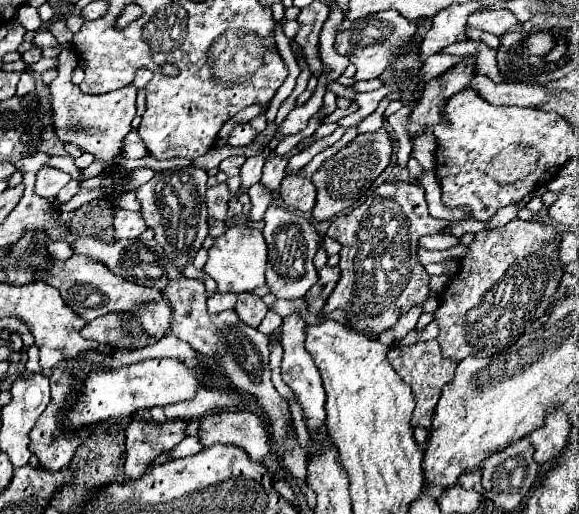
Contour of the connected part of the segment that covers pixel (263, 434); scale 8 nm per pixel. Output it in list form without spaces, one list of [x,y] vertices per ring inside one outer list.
[[[245,408],[223,410],[201,418],[199,440],[203,446],[213,446],[217,442],[239,446],[251,460],[263,460],[271,450],[265,420]]]

